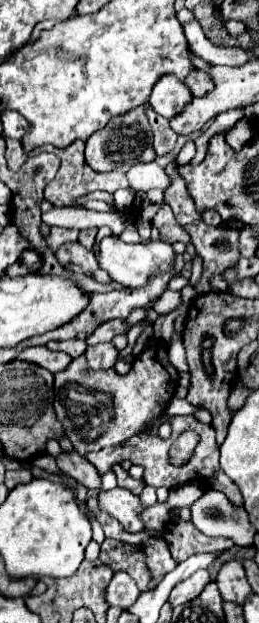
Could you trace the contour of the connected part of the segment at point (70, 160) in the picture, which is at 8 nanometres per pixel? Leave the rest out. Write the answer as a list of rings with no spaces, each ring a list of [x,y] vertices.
[[[74,142],[70,146],[70,150],[60,150],[60,148],[54,148],[52,146],[52,154],[56,154],[60,158],[61,166],[53,179],[44,190],[44,198],[49,201],[54,207],[66,207],[74,206],[74,202],[80,198],[80,196],[86,196],[90,192],[96,192],[96,190],[104,190],[108,194],[114,194],[118,188],[130,188],[128,184],[128,178],[124,172],[106,172],[106,174],[100,174],[100,172],[94,172],[86,162],[84,162],[84,142]]]

